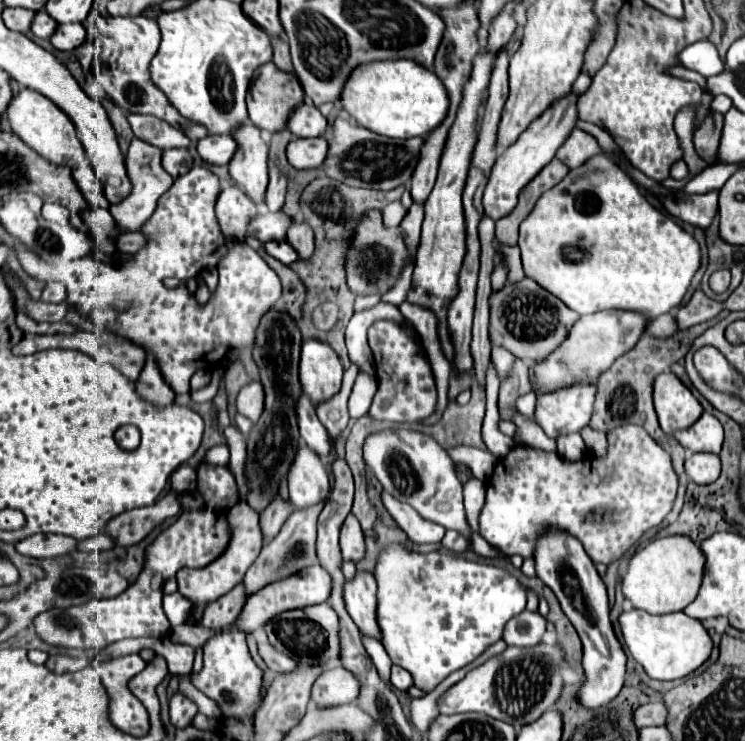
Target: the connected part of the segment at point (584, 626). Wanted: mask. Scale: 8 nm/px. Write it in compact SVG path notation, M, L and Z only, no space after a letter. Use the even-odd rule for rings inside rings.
M548 531L546 535L542 535L538 539L534 559L536 575L554 591L562 605L562 611L576 627L584 645L582 665L586 671L586 681L578 693L580 703L590 709L610 703L610 699L614 699L614 695L618 695L624 685L626 653L610 623L610 605L604 581L600 579L592 559L586 555L582 543L562 531Z

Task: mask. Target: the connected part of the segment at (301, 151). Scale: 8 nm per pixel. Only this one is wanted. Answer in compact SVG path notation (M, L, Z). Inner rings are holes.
M324 137L314 139L292 139L286 147L288 163L296 169L316 169L324 163L328 143Z

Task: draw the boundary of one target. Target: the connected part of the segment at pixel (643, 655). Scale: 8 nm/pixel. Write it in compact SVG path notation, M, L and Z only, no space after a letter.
M642 609L624 611L620 615L620 629L632 657L646 669L652 679L682 679L694 673L712 653L712 639L704 625L682 611L668 615L650 615Z

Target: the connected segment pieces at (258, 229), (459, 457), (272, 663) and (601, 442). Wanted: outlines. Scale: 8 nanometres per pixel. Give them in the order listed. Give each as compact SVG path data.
M258 213L248 227L248 237L266 241L286 241L286 233L292 219L286 213Z
M456 445L452 449L448 449L448 455L452 461L462 461L472 469L472 475L486 481L490 471L494 469L496 457L490 451L482 451L476 447L468 447L468 445Z
M260 641L258 643L258 655L264 659L266 667L274 673L282 673L282 671L292 671L296 667L296 663L288 657L282 655L278 649L274 649L268 641Z
M584 427L584 429L580 431L580 435L582 435L586 447L592 449L594 455L604 455L604 453L606 453L606 433L596 431L596 429L592 429L592 427Z

